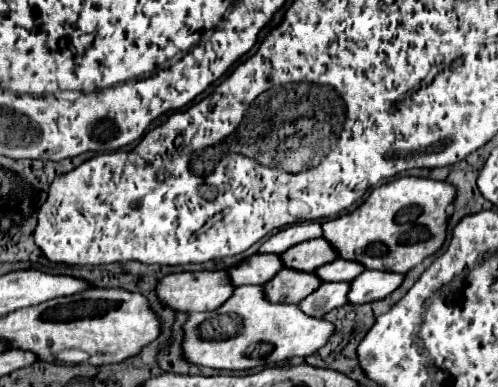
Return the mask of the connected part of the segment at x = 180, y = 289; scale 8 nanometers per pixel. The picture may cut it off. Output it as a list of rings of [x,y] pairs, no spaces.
[[[226,272],[168,274],[156,286],[160,304],[176,312],[208,312],[220,308],[230,294]]]

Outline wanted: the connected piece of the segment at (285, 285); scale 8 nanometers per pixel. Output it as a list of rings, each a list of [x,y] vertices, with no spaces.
[[[282,268],[270,282],[264,284],[264,296],[274,304],[298,304],[320,284],[322,282],[314,274]]]

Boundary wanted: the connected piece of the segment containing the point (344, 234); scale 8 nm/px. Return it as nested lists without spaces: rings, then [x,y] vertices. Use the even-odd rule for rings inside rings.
[[[404,176],[374,188],[354,212],[324,222],[322,236],[338,252],[338,258],[360,262],[368,270],[406,274],[444,244],[446,208],[454,194],[454,188],[446,182]]]

